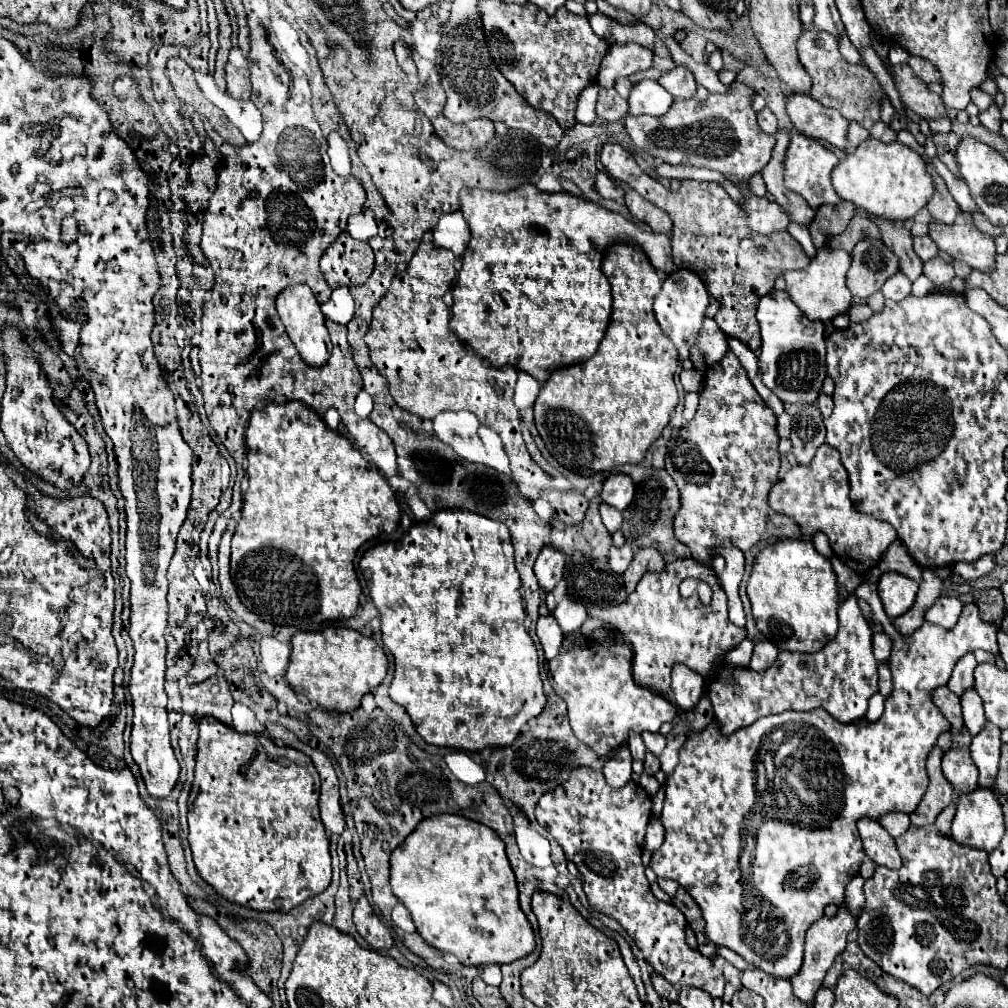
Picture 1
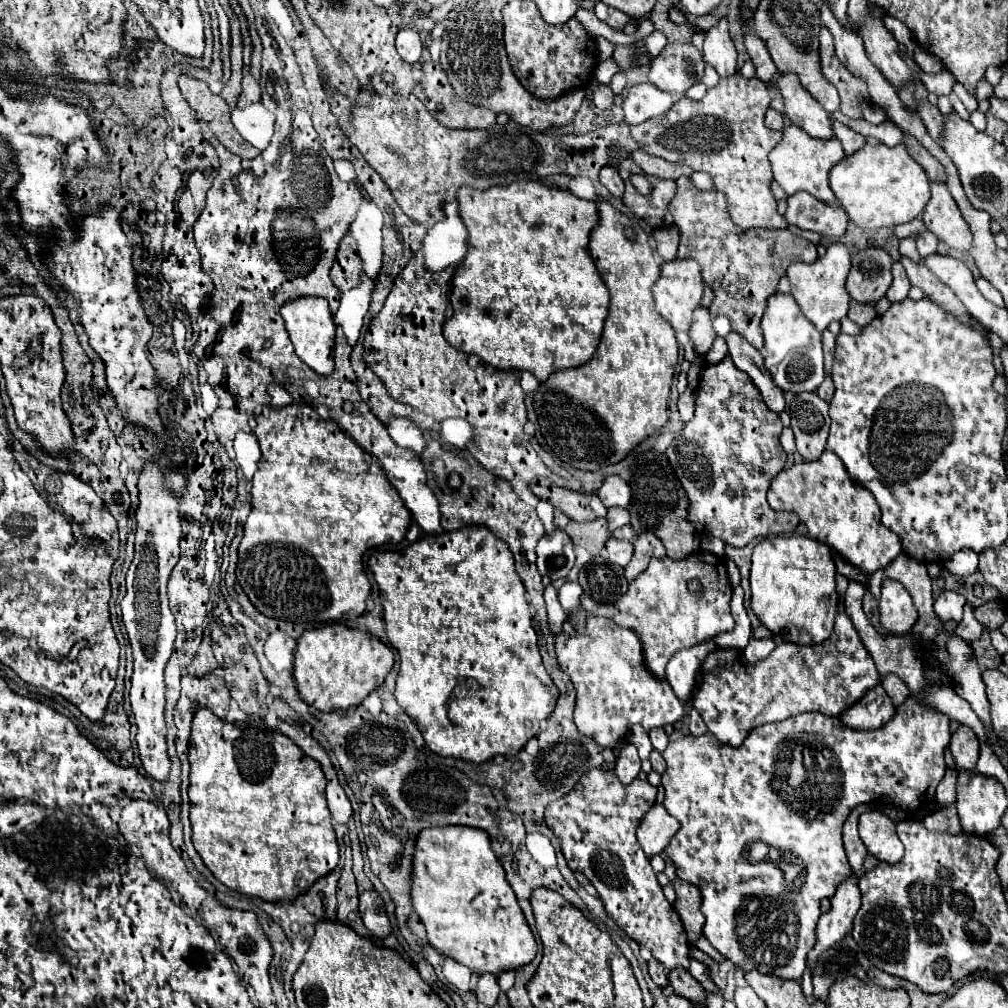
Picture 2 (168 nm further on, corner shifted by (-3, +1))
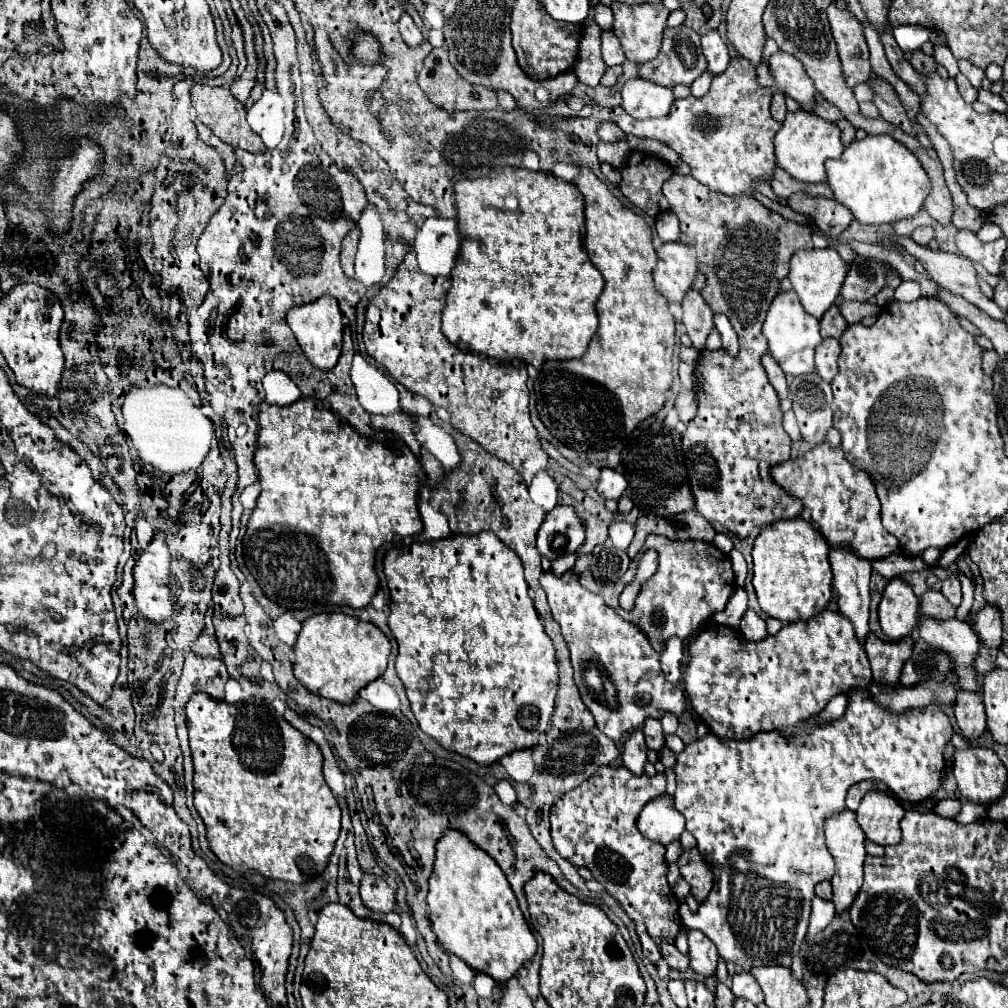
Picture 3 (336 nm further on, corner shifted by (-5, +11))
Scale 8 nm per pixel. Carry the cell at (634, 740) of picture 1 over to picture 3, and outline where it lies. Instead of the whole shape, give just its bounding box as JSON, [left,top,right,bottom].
[643,719,665,751]

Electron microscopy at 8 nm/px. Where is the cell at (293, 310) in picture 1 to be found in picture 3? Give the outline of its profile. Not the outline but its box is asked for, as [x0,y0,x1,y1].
[287,297,343,371]

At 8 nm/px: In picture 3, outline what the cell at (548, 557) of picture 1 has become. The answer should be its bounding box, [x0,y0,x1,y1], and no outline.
[537,505,585,561]

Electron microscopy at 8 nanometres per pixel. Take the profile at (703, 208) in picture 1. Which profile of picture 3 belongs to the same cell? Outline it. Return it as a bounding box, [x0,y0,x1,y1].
[665,173,813,537]

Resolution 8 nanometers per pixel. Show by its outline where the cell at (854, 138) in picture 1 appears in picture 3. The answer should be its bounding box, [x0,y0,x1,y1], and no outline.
[837,119,855,145]

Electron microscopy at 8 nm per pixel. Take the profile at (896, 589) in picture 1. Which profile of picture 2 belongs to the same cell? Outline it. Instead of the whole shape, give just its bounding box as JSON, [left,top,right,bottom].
[879,579,917,635]

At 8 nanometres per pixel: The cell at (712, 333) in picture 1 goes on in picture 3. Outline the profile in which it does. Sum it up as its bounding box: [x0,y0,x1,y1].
[681,289,713,349]

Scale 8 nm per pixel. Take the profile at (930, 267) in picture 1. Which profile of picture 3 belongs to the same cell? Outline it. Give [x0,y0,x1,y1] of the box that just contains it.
[893,235,1003,319]

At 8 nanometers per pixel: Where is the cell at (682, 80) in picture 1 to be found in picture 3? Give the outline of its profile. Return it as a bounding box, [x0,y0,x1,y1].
[639,27,707,87]

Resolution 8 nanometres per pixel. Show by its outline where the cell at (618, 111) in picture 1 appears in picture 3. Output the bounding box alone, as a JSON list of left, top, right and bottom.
[571,21,607,87]

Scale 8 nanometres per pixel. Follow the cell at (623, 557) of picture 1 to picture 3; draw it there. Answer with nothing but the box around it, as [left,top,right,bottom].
[609,521,633,551]

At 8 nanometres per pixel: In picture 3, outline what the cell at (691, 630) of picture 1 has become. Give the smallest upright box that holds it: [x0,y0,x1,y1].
[597,535,735,651]

